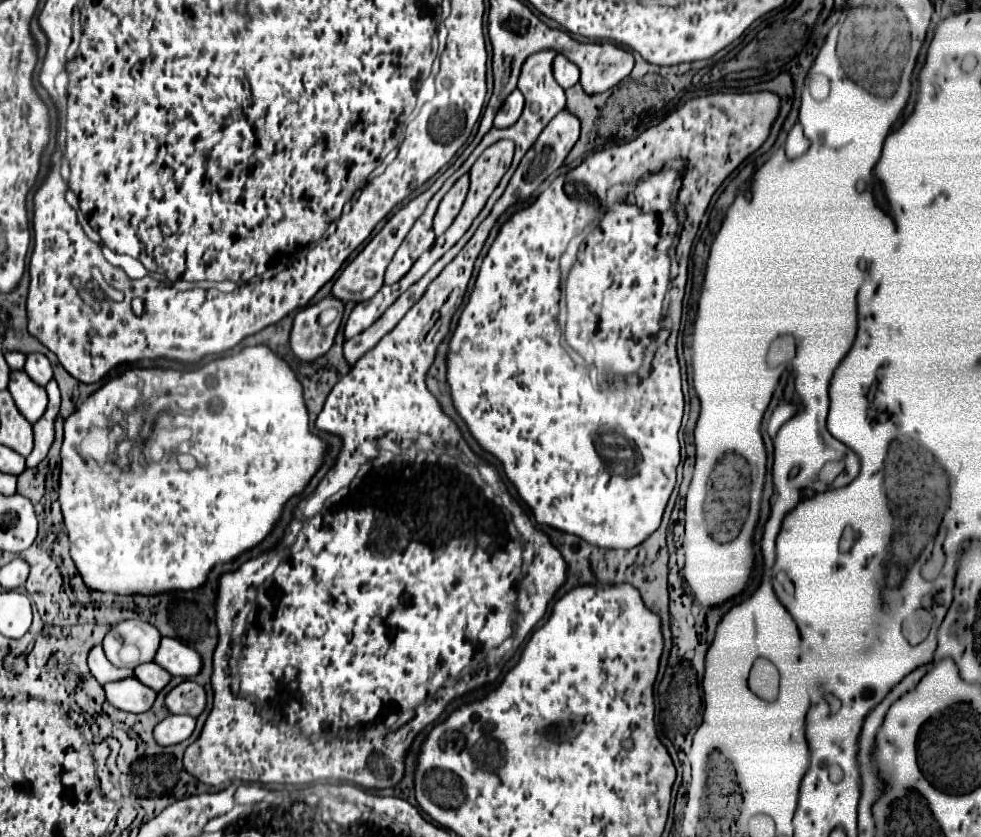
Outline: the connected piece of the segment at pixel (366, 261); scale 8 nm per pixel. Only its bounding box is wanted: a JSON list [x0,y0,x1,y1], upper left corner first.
[332,178,440,302]

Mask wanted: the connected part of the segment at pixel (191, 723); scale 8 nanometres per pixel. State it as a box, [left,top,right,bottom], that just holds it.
[156,716,196,746]

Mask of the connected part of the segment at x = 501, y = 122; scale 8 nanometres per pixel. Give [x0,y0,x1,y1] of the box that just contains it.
[494,90,524,128]

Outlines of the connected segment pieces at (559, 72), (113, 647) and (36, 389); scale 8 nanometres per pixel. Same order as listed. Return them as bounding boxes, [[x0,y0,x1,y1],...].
[[554,54,580,90],[104,620,160,668],[8,370,48,422]]

